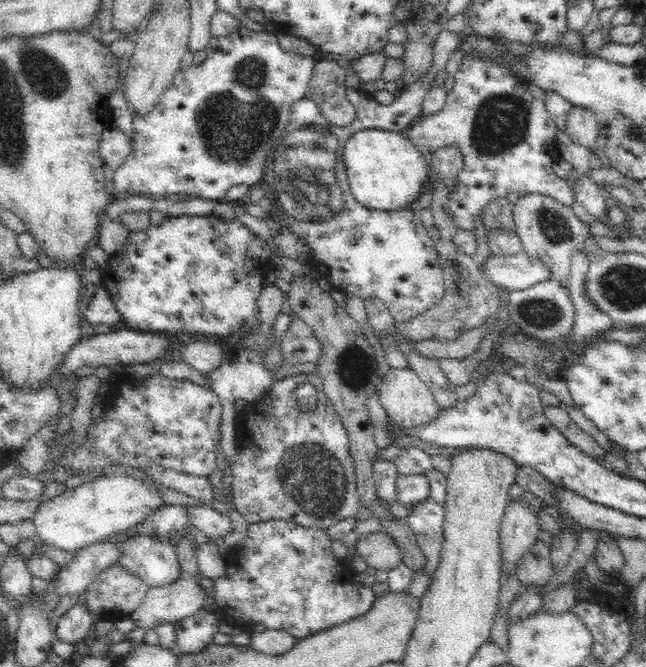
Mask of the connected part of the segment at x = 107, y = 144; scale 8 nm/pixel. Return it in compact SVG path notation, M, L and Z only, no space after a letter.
M112 126L102 133L99 144L100 158L103 160L103 165L110 168L110 170L118 170L122 166L126 156L131 152L130 141L118 129Z

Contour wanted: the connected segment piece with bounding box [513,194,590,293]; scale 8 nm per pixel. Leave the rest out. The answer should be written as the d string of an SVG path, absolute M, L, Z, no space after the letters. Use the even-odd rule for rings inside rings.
M545 194L520 197L513 205L513 220L522 251L547 268L550 281L556 281L566 289L566 293L570 292L571 257L583 247L590 232L589 225L578 218L570 205L564 205Z

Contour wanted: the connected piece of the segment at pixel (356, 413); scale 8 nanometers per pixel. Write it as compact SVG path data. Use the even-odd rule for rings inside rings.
M296 274L286 295L286 310L298 315L312 331L316 342L320 343L320 356L316 360L317 375L321 378L326 396L333 404L335 411L341 418L349 436L349 449L354 461L357 490L361 504L372 510L373 516L383 521L383 531L390 533L402 551L402 560L412 572L422 572L426 566L426 555L418 546L418 539L410 525L404 518L391 523L388 520L390 504L381 504L376 497L376 488L373 477L374 458L377 456L378 444L374 441L374 431L366 402L372 394L377 394L381 382L380 364L377 354L368 341L366 334L362 333L360 325L346 312L336 299L326 296L314 276Z

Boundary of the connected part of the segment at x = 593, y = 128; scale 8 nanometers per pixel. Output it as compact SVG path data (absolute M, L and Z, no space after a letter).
M572 105L566 113L563 129L572 141L586 148L595 146L598 136L596 119L593 112L578 105Z

